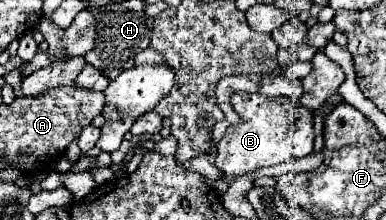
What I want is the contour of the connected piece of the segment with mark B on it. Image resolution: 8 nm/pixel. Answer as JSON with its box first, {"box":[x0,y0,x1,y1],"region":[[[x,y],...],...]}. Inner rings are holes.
{"box":[216,92,314,178],"region":[[[238,92],[232,96],[232,106],[240,116],[236,126],[230,126],[224,138],[216,144],[216,166],[228,176],[236,178],[264,166],[280,164],[288,158],[300,158],[314,152],[312,112],[290,98],[268,98],[252,92]]]}

